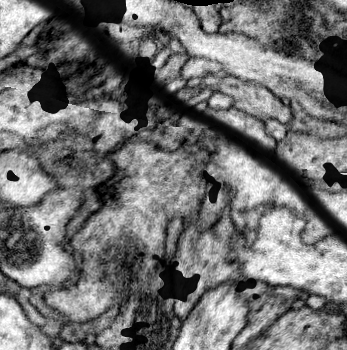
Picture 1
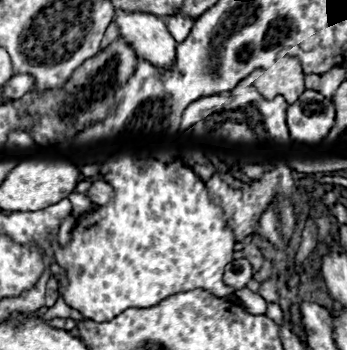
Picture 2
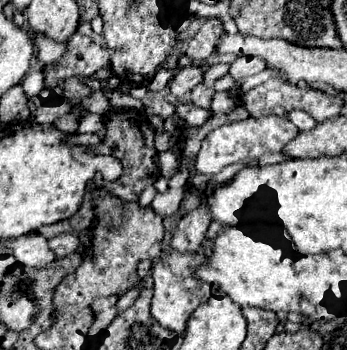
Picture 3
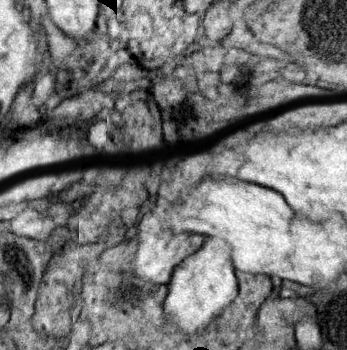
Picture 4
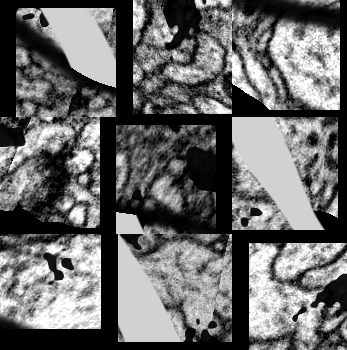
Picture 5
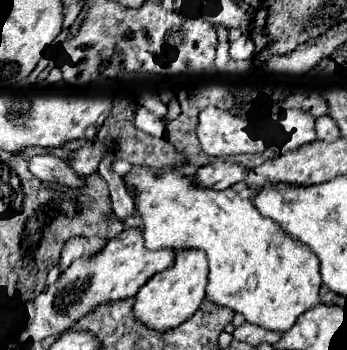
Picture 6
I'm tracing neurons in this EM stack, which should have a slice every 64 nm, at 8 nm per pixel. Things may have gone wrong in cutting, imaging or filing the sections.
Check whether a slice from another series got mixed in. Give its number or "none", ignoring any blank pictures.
2

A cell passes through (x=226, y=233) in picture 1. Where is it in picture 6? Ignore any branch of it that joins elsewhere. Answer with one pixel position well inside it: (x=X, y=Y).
(x=121, y=269)

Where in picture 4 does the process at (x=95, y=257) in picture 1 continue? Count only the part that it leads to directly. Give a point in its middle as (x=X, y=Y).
(x=53, y=312)

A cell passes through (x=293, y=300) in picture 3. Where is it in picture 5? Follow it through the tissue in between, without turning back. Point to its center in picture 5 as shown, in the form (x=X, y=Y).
(x=177, y=274)

